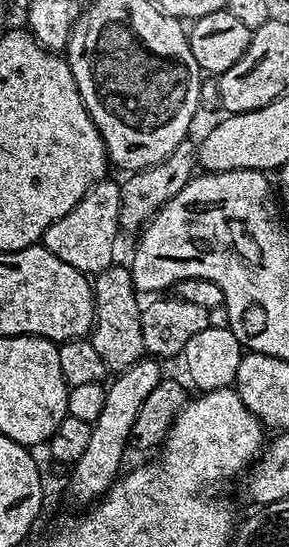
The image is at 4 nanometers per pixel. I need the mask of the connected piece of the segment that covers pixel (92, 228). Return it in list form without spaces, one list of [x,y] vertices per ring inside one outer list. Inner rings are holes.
[[[103,180],[89,190],[68,212],[68,216],[60,216],[56,224],[52,224],[42,233],[40,242],[52,256],[60,256],[64,264],[72,264],[73,268],[87,276],[93,276],[104,272],[110,266],[115,265],[114,245],[118,242],[120,231],[120,200],[122,199],[122,187],[116,181]]]

